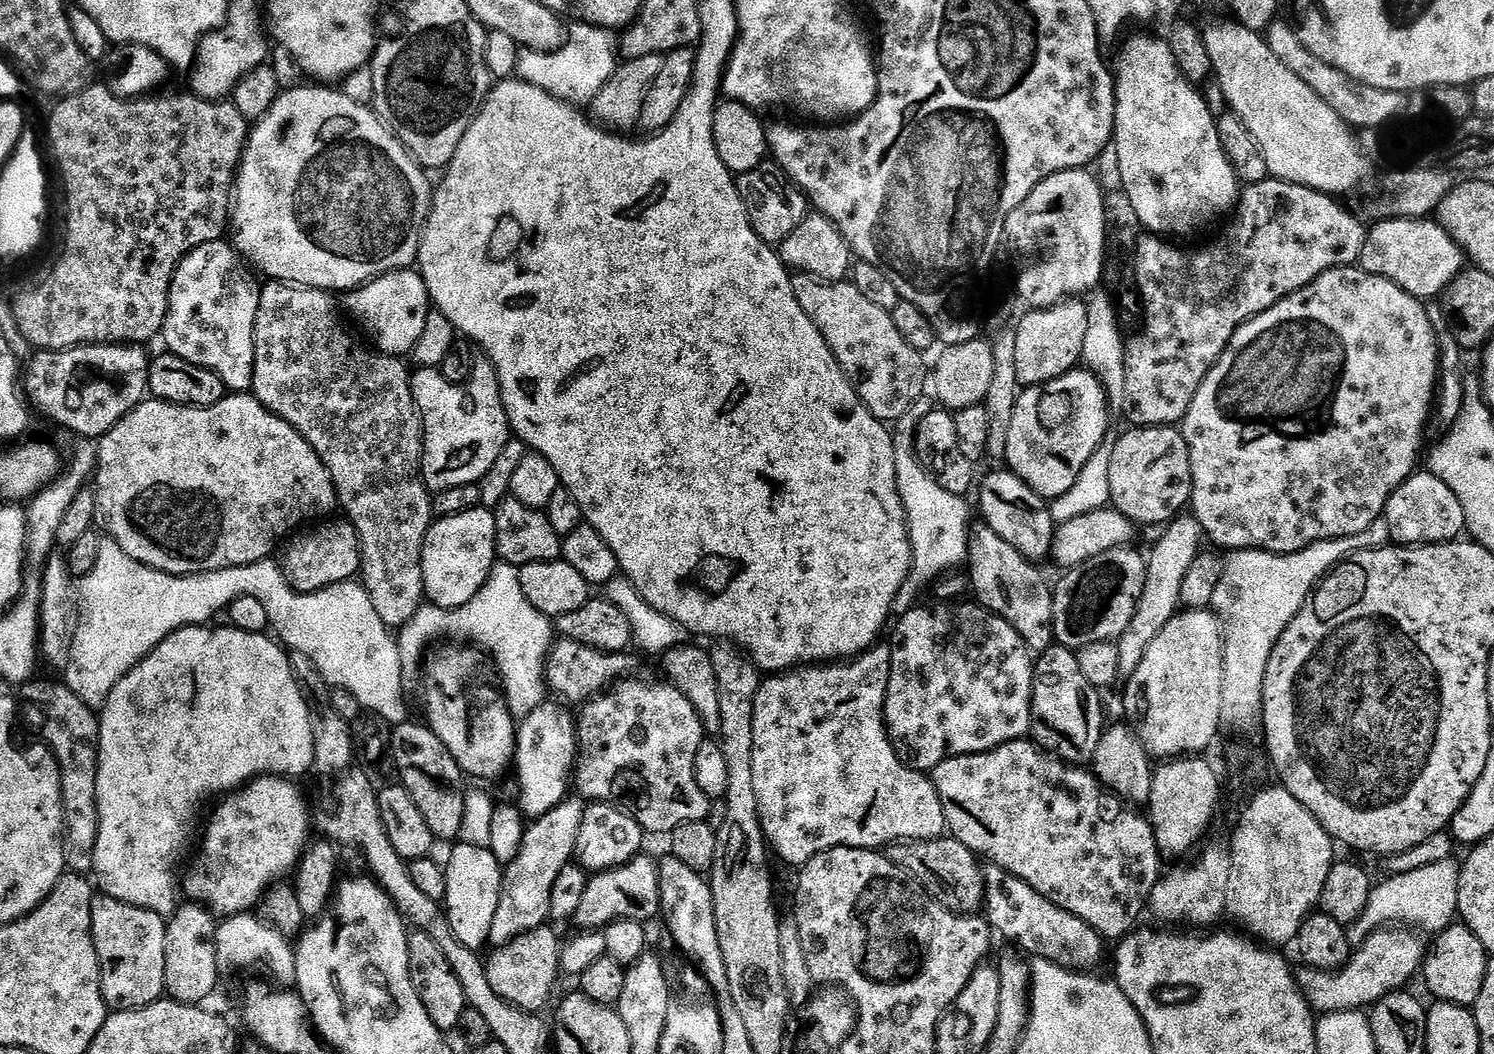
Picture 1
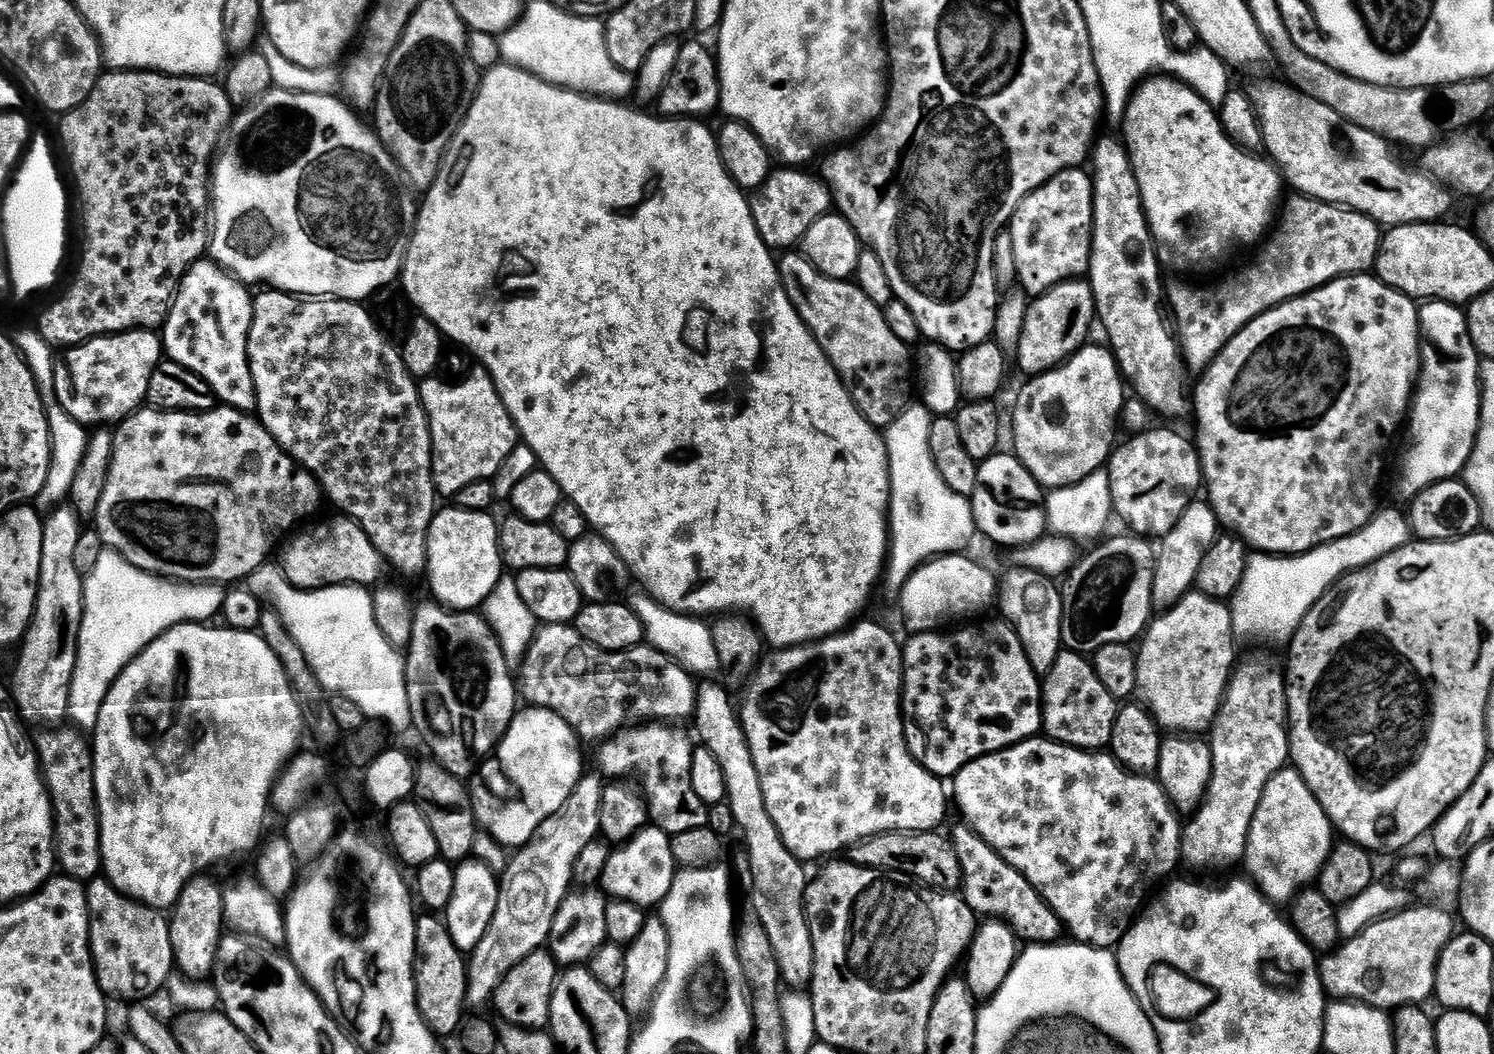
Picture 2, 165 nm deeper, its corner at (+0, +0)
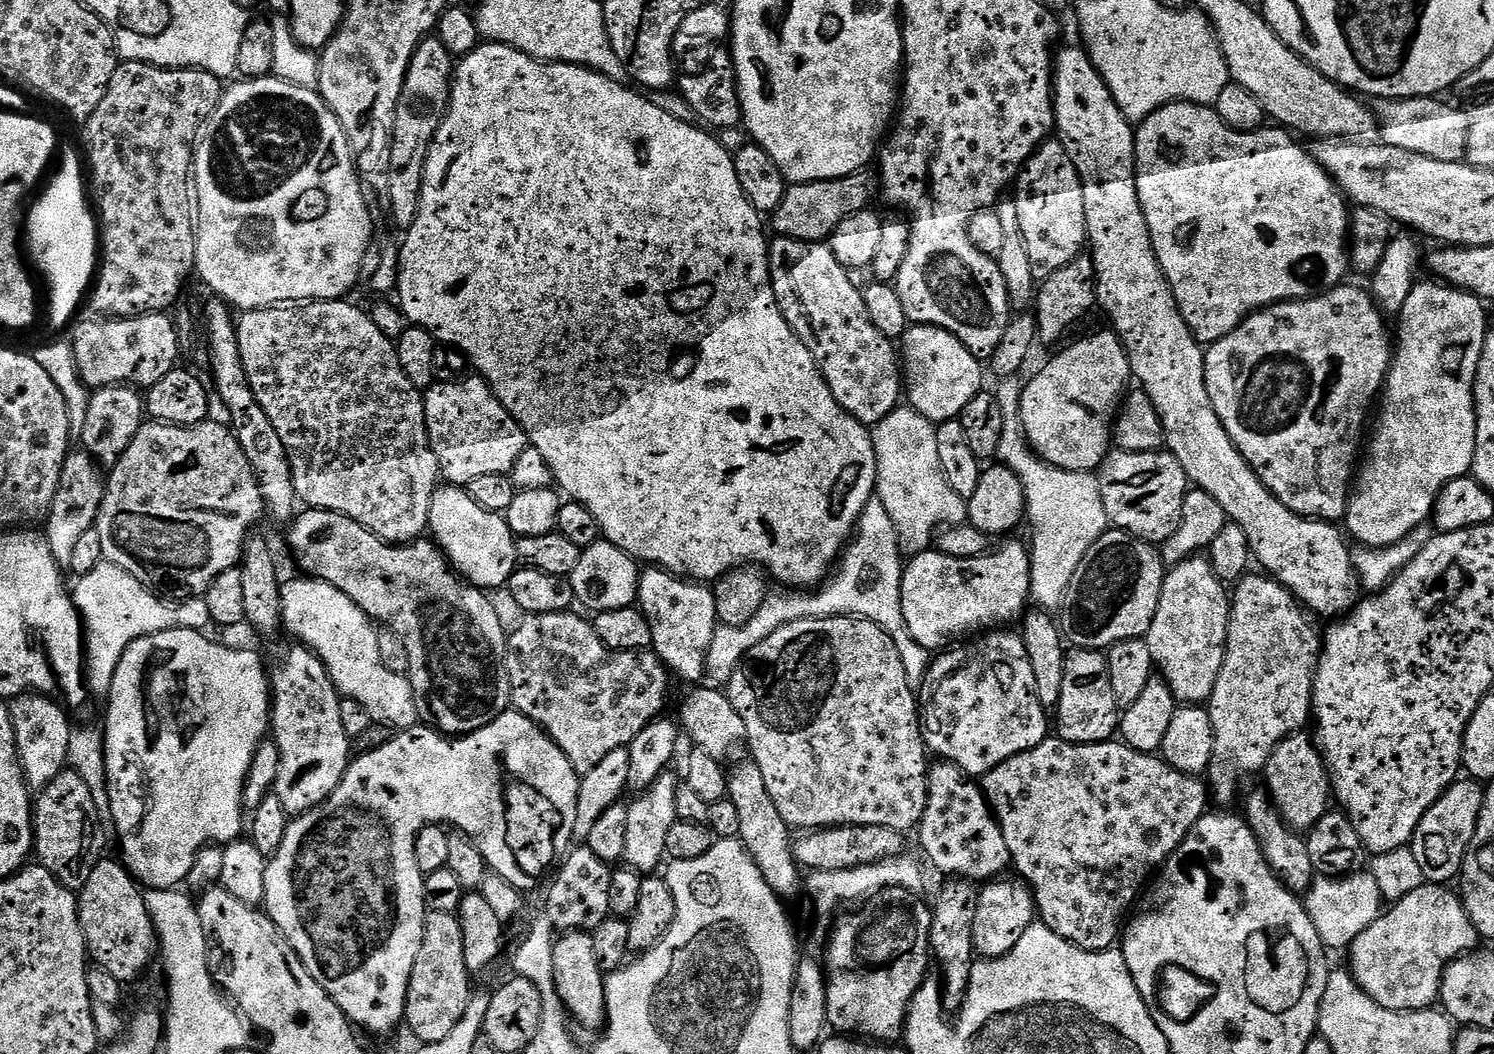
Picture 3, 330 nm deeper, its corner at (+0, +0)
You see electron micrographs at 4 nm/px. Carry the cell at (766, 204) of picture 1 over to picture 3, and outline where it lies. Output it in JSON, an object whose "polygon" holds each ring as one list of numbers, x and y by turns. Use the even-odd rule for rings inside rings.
{"polygon":[[861,170,833,180,819,180,805,184,789,183,776,212,771,213,770,228,776,236,789,236,811,244,827,241,850,214,863,212,869,207,872,195,877,195,878,180,871,171]]}

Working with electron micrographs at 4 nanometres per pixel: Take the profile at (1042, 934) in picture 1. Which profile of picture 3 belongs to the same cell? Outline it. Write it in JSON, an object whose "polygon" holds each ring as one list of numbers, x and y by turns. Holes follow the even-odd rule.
{"polygon":[[936,762,928,769,928,805,918,825,920,844,928,860,944,875,969,882,992,882,1012,864,1010,846,1002,838,983,787,961,768]]}

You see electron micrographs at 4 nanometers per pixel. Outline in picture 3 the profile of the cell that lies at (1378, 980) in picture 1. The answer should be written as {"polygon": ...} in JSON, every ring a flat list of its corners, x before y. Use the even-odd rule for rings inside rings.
{"polygon":[[1423,883,1413,893,1395,901,1389,907,1392,908,1389,912,1387,909,1373,924,1366,926,1366,930,1362,930,1358,938,1354,938,1350,945,1352,977,1367,996,1378,1002,1378,1006,1395,1012,1422,1012,1431,1009,1439,1001,1440,983,1446,966,1450,961,1477,947,1478,937,1474,922,1470,922,1459,895,1450,889,1451,887,1443,884]]}

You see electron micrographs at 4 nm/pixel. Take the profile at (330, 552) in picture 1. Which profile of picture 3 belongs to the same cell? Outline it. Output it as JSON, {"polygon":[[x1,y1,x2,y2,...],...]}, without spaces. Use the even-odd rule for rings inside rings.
{"polygon":[[305,507,303,511,287,525,287,527,289,526,288,548,292,551,297,566,304,571,301,573,305,577,325,580,330,586,345,592,365,614,372,617,373,621,379,622,381,625,384,623,384,626,402,637,406,654,410,654,410,666,406,673,406,679,412,685,412,701,416,703,416,715,425,725,435,728,437,732,449,738,459,738,468,735,469,732,475,732,477,728,484,728,509,707,512,691,508,685,508,671,504,665,508,636,502,622,498,622,498,614,494,614,494,606,487,591,473,588,471,584,461,579,449,564,448,557,431,539,421,538,412,541,411,544,388,544,385,540,378,539,374,533,363,528,358,522,337,512,309,507]]}

